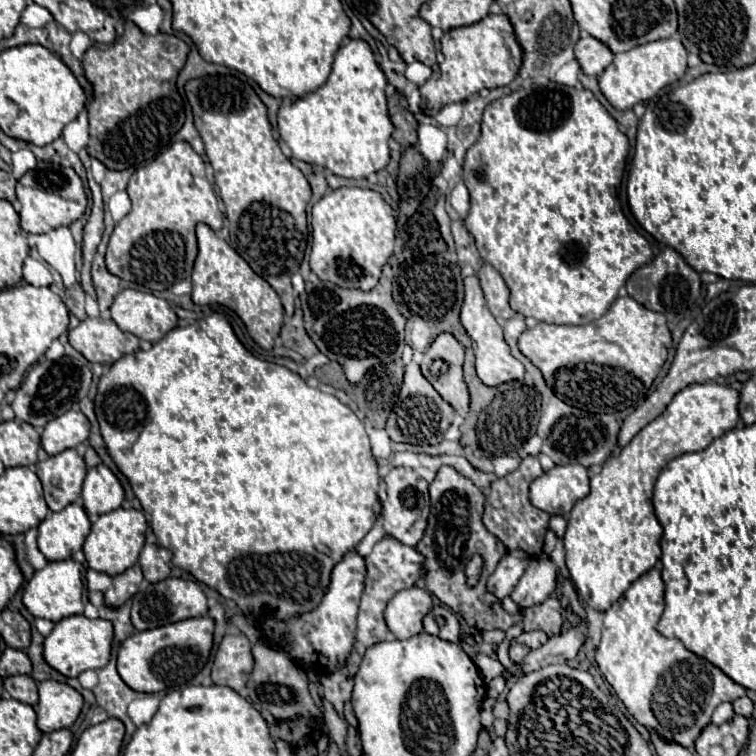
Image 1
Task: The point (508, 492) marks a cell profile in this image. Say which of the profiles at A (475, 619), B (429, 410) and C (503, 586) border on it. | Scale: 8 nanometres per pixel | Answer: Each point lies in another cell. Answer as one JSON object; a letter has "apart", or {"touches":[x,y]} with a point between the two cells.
{"A":{"touches":[485,525]},"B":"apart","C":{"touches":[521,550]}}

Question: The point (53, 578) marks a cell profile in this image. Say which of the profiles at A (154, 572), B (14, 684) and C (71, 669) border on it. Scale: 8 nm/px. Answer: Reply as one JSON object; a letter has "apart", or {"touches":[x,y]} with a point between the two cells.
{"A":"apart","B":"apart","C":{"touches":[68,616]}}

